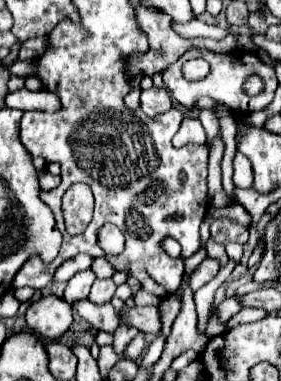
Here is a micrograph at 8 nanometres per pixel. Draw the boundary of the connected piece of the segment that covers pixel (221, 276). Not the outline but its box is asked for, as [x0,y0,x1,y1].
[195,260,235,334]

